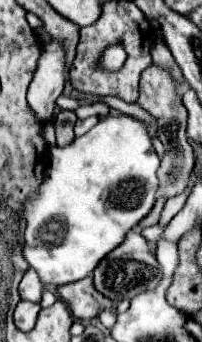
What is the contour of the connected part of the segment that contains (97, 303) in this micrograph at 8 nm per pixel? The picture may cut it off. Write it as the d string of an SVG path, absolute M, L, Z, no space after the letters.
M90 277L82 279L78 283L70 283L66 287L58 287L58 293L68 303L70 311L76 319L90 321L90 319L98 317L102 311L114 309L114 301L110 301L102 293L98 293L94 289L94 283Z

